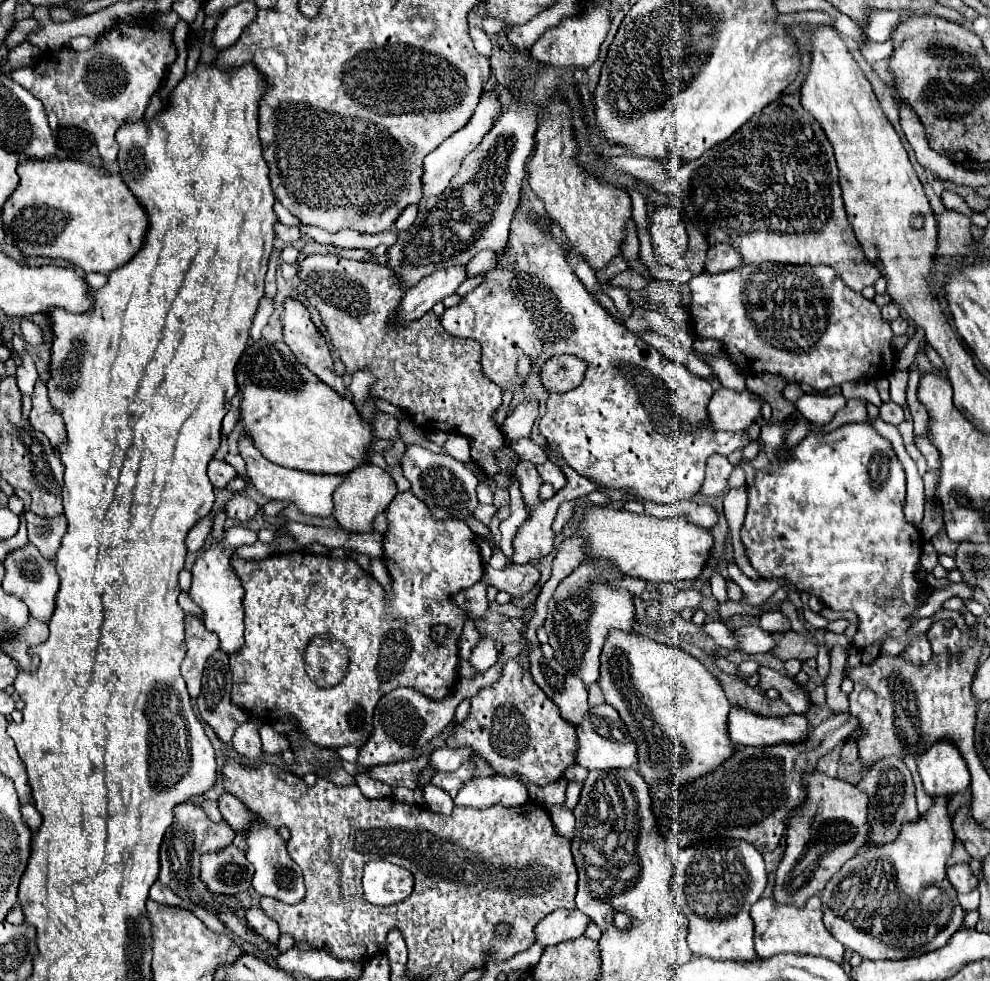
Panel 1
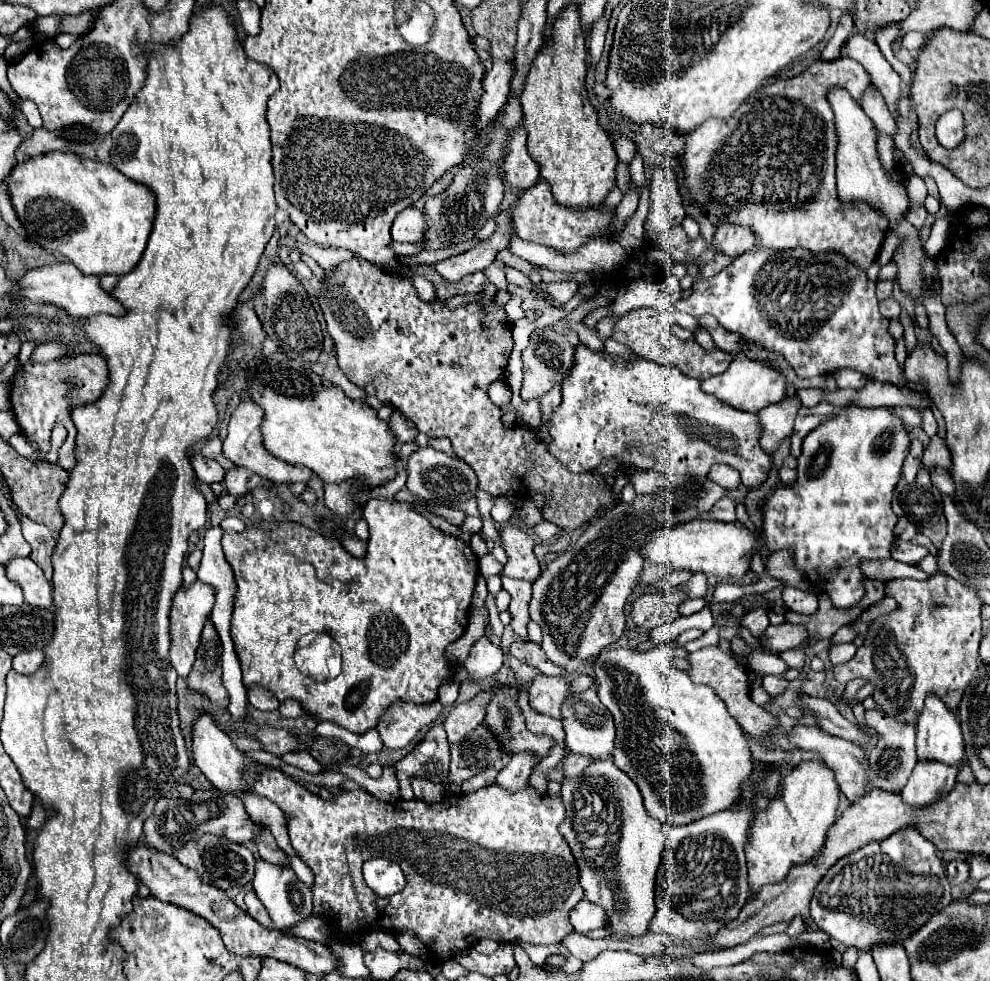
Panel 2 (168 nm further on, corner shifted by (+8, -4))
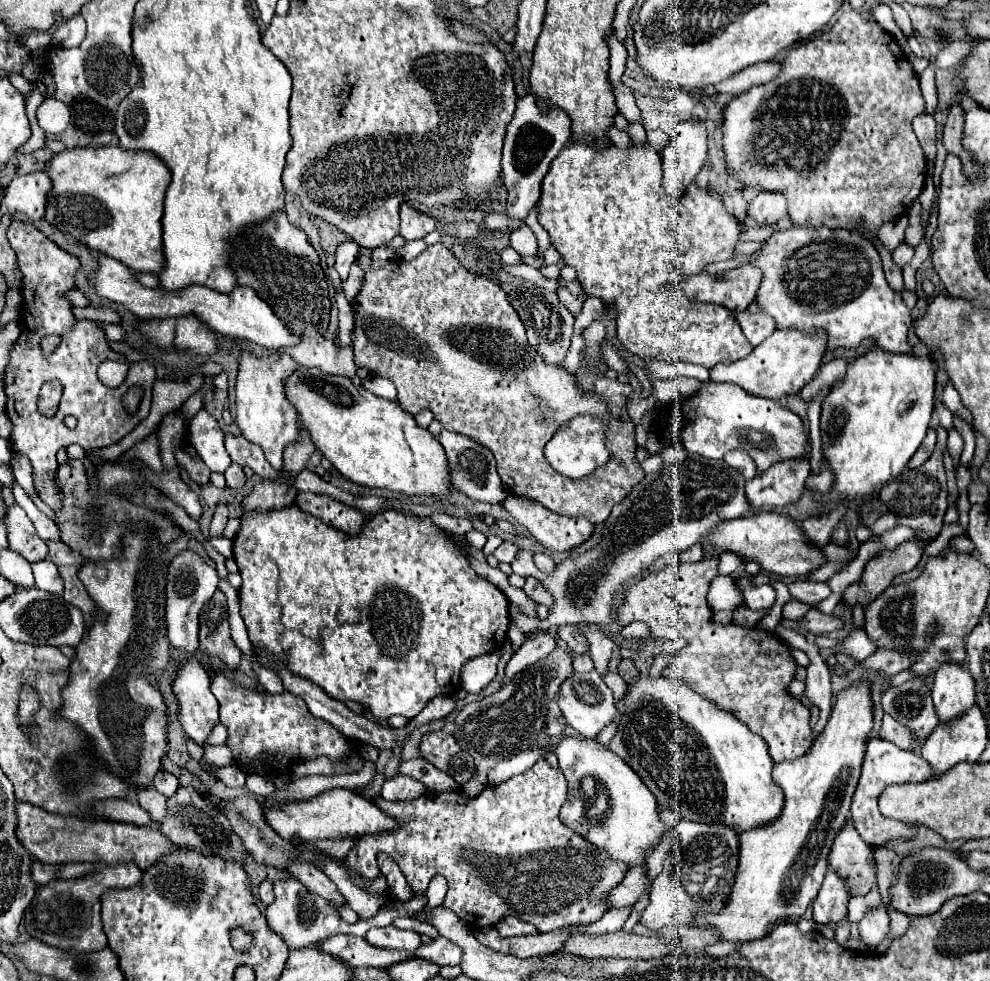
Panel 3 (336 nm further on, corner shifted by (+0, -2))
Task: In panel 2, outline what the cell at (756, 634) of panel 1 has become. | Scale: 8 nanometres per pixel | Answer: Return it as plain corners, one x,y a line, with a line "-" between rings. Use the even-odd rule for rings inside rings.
784,622
778,626
768,626
762,644
776,652
784,652
788,648
796,648
796,646
804,644
806,640
808,640
808,632
804,630
802,624

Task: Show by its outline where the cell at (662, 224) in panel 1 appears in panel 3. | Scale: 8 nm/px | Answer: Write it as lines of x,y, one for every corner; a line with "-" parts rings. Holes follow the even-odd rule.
694,118
676,124
670,130
670,144
662,154
662,186
672,200
680,200
686,194
688,184
696,180
704,160
706,128

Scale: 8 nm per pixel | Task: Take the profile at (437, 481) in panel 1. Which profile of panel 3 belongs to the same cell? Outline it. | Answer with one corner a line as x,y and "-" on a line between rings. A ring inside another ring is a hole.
442,430
438,436
440,446
446,452
446,460
448,460
448,476
450,476
450,486
462,494
466,494
470,500
478,500
478,502
504,502
504,498
508,496
508,490
504,490
504,484
500,482
500,476
496,472
496,460
492,456
492,452
488,452
488,448
480,448
480,444
476,444
474,440
468,440
466,436

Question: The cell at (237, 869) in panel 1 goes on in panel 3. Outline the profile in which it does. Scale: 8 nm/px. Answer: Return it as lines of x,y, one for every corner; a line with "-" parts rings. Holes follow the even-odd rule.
180,786
176,794
168,798
168,814
164,818
164,824
160,824
160,830
176,846
200,852
204,856
218,856
224,862
232,860
240,866
244,866
250,858
250,852
244,848
242,838
234,832
228,818
222,812
214,810
192,786

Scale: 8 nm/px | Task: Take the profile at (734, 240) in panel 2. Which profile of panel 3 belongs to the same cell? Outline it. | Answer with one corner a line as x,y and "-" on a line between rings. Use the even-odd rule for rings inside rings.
770,192
758,194
750,202
746,214
756,226
778,226
778,230
790,226
786,216
786,200
780,194
770,194

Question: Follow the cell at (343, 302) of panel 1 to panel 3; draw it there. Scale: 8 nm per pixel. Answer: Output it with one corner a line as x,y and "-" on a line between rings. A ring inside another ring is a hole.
444,244
428,246
428,250
412,262
392,260
378,270
370,268
372,250
364,250
356,262
364,270
362,290
352,300
356,320
352,350
356,366
368,368
374,376
392,380
398,390
398,404
408,414
416,416
422,410
430,410
446,430
464,434
488,448
496,458
502,484
512,494
536,500
556,514
572,518
584,516
592,524
598,524
604,522
610,516
612,506
628,496
632,486
644,478
640,464
634,460
634,424
630,420
626,424
622,420
612,420
610,426
604,402
590,392
582,394
576,388
572,374
564,368
548,368
540,356
532,352
522,320
498,282
468,272
-
578,414
594,414
608,422
606,442
610,442
608,446
614,458
596,468
590,476
572,480
552,472
544,456
544,446
560,424
566,424

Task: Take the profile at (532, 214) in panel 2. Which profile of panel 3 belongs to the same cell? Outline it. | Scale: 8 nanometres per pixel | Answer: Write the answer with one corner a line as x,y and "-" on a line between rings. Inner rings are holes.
566,144
544,176
538,222
550,234
550,244
560,252
560,258
576,268
584,292
598,296
604,304
612,304
618,310
618,340
632,354
640,358
654,356
666,362
700,364
710,370
714,364
736,362
752,352
732,312
716,304
690,302
680,290
662,288
668,284
674,286
688,274
698,274
706,264
732,258
742,224
722,202
710,198
710,192
700,190
696,184
688,186
680,202
670,202
662,188
660,154
650,144
644,144
644,150
634,150
630,144
626,150
608,146
602,152
586,144

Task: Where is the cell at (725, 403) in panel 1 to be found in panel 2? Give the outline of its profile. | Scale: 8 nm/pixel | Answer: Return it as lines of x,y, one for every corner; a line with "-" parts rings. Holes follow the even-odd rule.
742,352
738,354
738,358
730,364
730,368
724,374
712,376
708,380
702,382
702,390
708,394
718,396
720,400
724,400
726,404
738,408
738,410
746,410
746,412
760,412
762,408
780,402
786,396
786,378
780,372
778,366
762,362
762,360
748,360

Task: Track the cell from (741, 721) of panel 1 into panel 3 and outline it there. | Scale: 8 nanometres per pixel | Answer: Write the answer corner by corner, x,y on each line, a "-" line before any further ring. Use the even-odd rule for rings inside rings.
880,738
868,740
866,742
866,756
864,756
864,762
862,762
860,784
858,784
858,788
854,792
854,798
852,798
852,822
854,822
854,828
858,830
858,834
868,844
884,844
884,842
896,840
896,838
904,838
904,840
914,838
916,826
900,824
898,820
888,820
888,818
880,816
878,796
888,784
924,782
924,780
930,780
930,778
932,778
932,770
928,768
928,762
922,760
922,756
918,756
914,752
908,752
908,750
900,750
892,742
886,742
886,740
880,740

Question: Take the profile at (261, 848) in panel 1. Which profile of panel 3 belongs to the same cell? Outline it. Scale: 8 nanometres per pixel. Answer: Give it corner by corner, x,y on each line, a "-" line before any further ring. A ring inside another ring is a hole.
286,878
286,880
274,882
274,896
276,896
274,902
266,908
266,920
268,920
268,926
274,932
278,932
278,936
282,936
282,940
290,948
306,948
324,938
330,938
332,934
352,934
352,936
364,938
366,930
372,926
370,920
358,920
354,924
346,924
328,900
310,892
296,878

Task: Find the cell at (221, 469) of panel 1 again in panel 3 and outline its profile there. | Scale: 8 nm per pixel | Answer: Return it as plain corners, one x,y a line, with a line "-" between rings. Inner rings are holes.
200,410
192,418
188,440
204,464
210,468
210,472
222,474
230,466
230,456
224,448
224,432
206,410

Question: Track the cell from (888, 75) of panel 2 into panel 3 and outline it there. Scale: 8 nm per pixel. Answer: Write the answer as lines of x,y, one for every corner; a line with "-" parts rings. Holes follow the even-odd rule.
762,62
752,68
746,68
744,72
738,72
732,80
724,80
724,84
716,86
716,92
720,94
742,94
758,84
772,82
782,72
782,62

